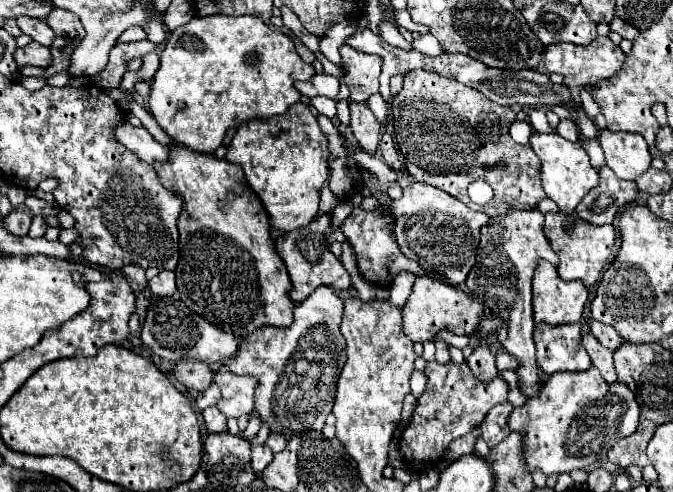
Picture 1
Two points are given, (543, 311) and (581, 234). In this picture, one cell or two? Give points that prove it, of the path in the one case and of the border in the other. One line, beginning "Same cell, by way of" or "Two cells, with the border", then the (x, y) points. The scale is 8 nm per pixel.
Two cells, with the border (557, 266), (558, 274), (560, 275), (560, 278), (562, 280), (581, 280), (581, 283), (584, 283), (585, 287), (588, 287), (589, 289)

